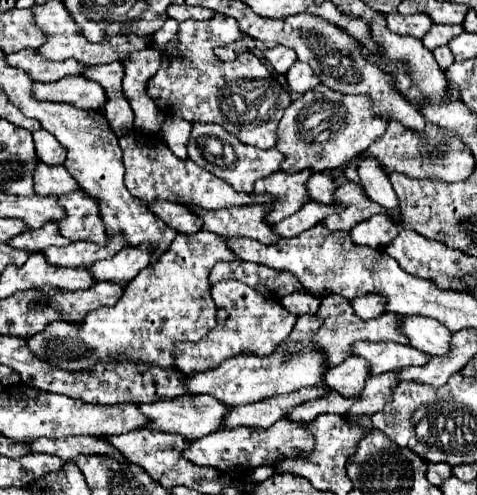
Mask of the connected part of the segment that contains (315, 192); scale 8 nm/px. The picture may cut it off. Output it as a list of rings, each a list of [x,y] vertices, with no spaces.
[[[314,173],[306,183],[306,191],[308,191],[310,201],[324,203],[324,205],[330,205],[334,201],[332,199],[334,189],[336,189],[336,183],[326,173]]]

